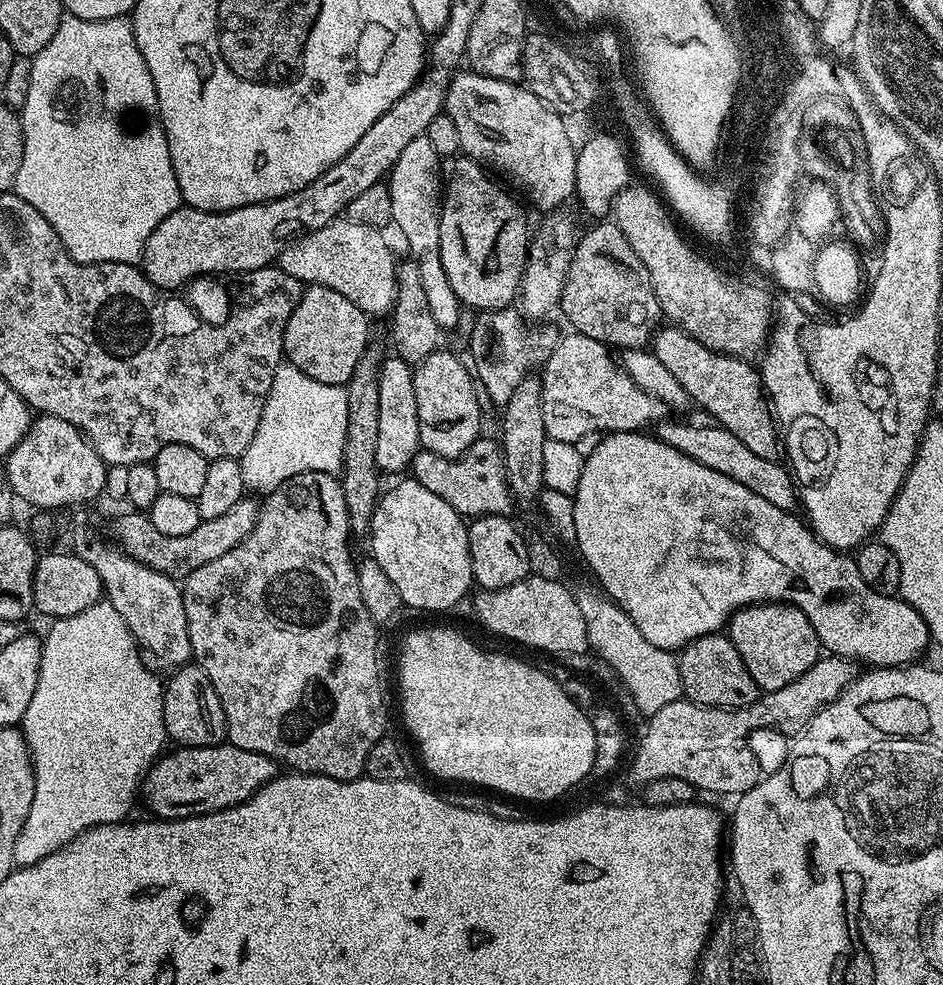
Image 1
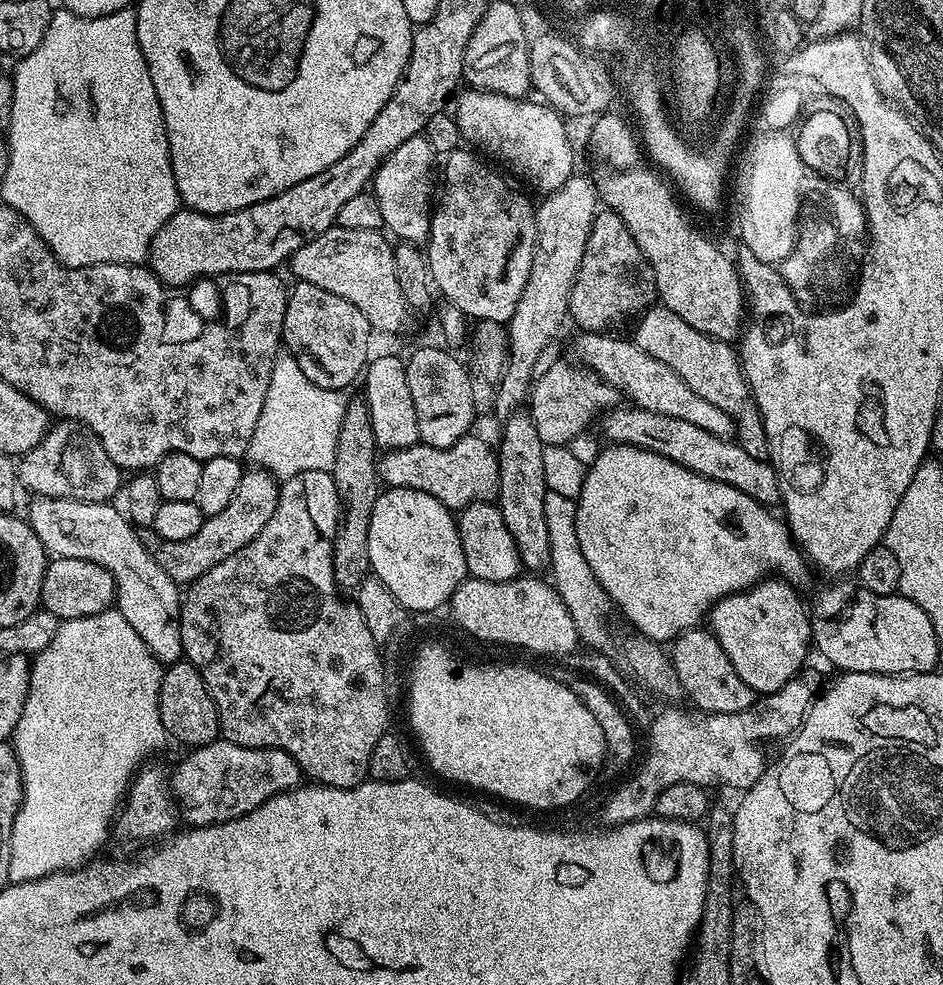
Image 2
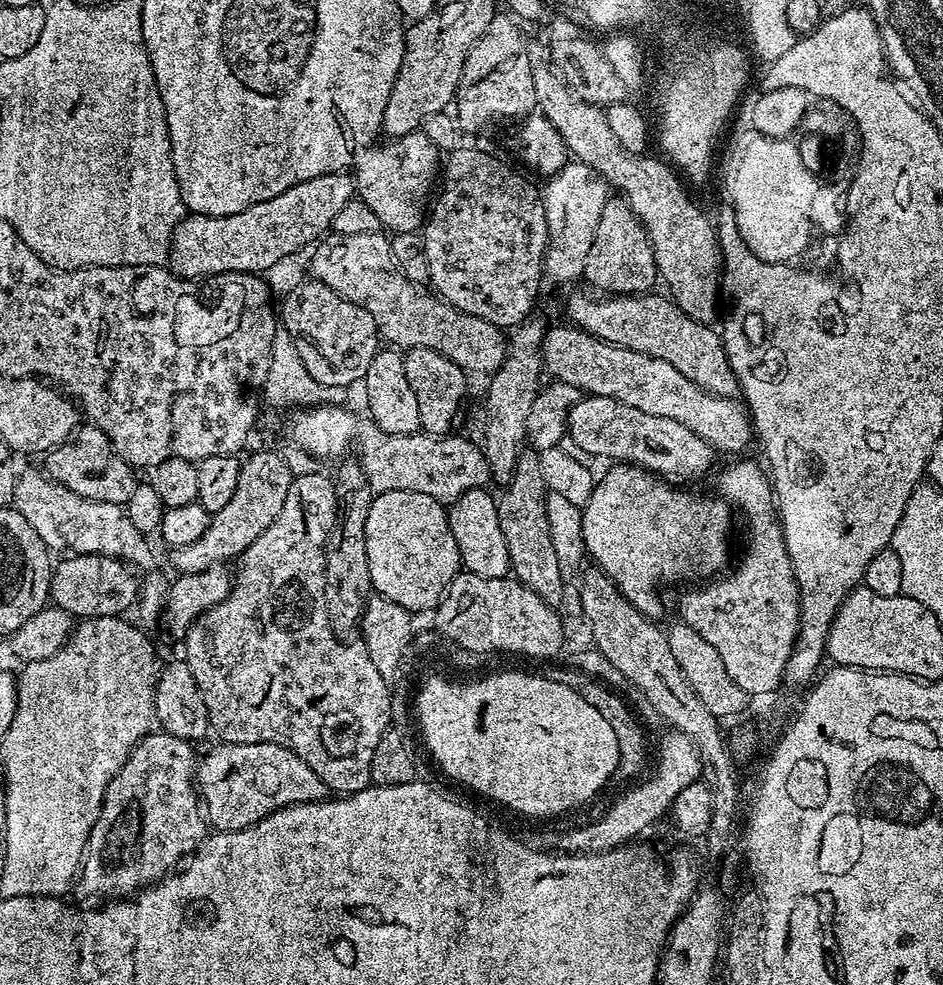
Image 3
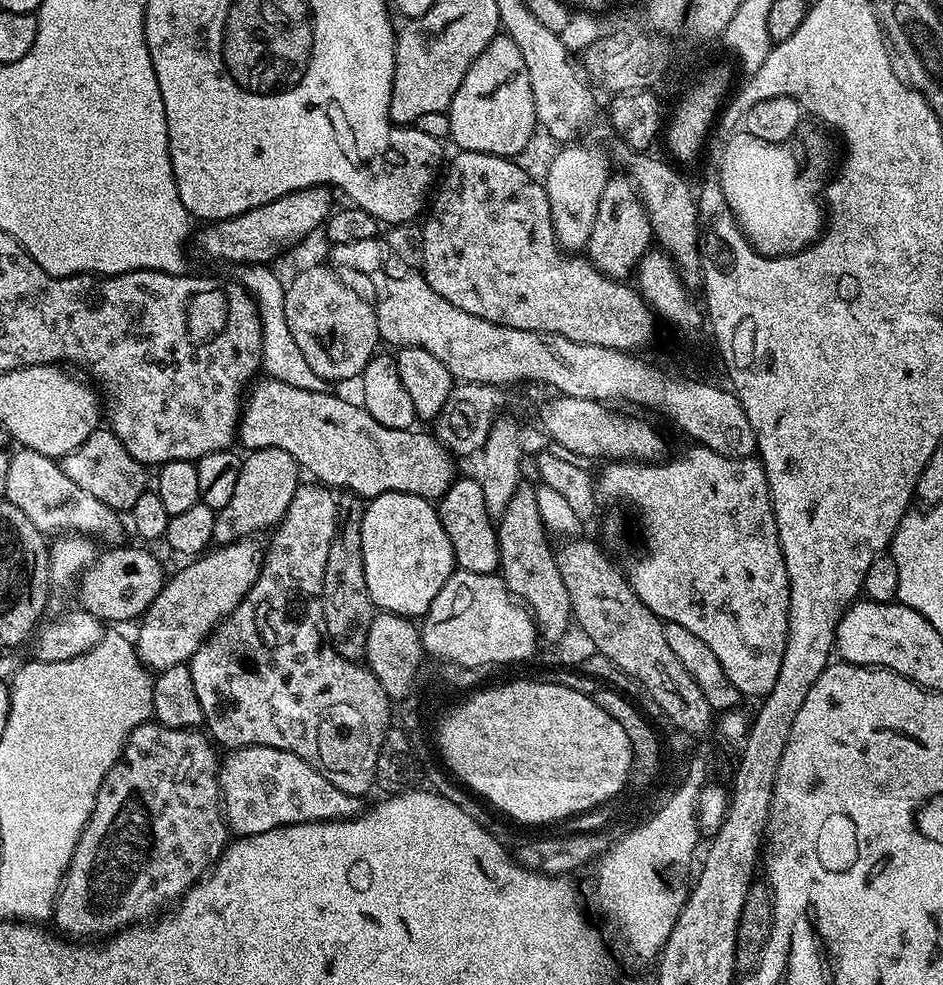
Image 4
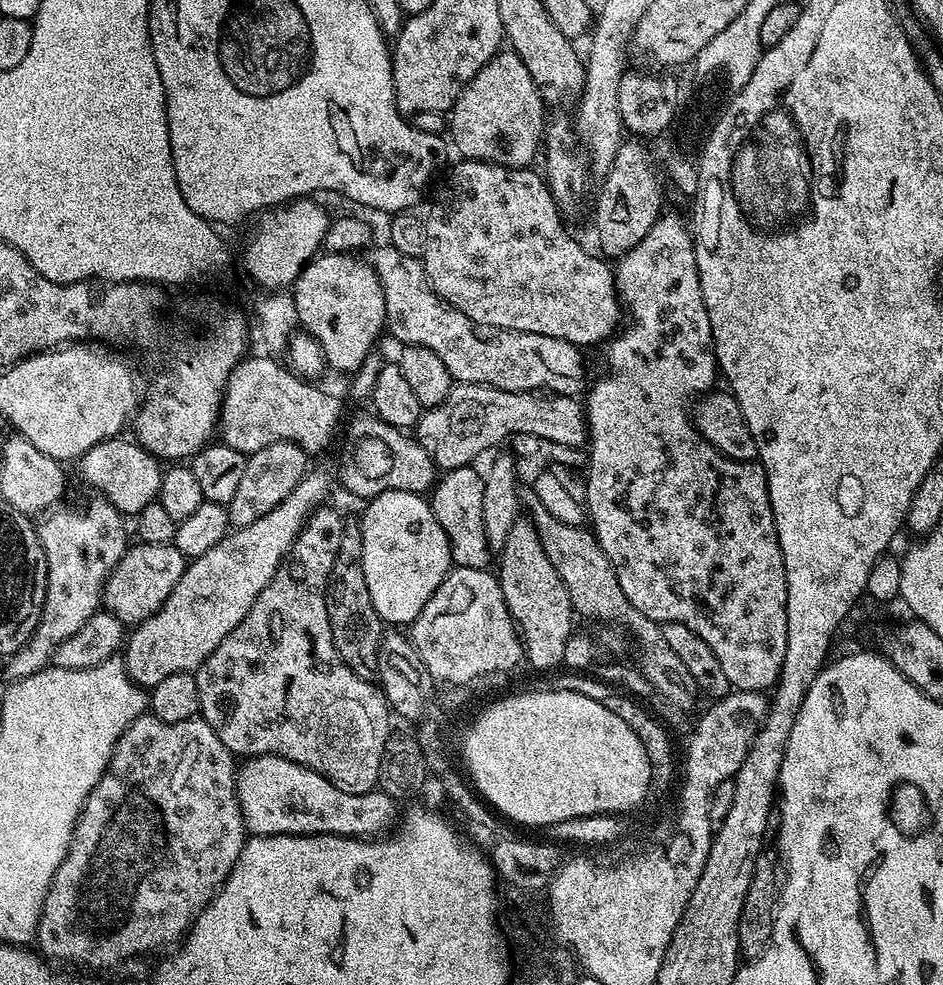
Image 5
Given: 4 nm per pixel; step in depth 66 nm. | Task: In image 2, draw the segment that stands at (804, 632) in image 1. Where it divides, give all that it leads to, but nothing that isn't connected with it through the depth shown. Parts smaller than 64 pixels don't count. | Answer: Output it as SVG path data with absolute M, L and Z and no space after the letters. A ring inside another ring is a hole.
M765 578L742 592L722 597L713 604L712 611L706 617L707 627L722 646L722 650L726 650L726 658L730 658L730 666L738 670L738 678L742 678L742 682L746 682L746 686L750 686L757 694L776 692L805 667L804 659L813 643L812 621L809 609L800 601L796 591L786 580Z

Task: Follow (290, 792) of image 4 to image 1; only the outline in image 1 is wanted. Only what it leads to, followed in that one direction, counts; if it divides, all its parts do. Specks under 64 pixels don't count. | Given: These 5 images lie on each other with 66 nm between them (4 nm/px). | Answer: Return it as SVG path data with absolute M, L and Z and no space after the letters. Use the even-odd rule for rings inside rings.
M227 742L222 744L215 744L214 746L202 746L201 748L186 748L183 746L175 749L177 752L171 752L171 750L165 751L161 755L160 759L152 765L144 774L142 781L142 796L144 792L144 800L148 803L149 813L155 814L161 820L181 820L182 818L190 818L191 816L201 816L202 814L210 814L211 812L217 812L218 810L226 810L230 806L235 804L241 804L246 802L252 797L256 791L262 786L266 786L273 778L278 775L278 765L276 761L271 760L269 756L263 756L262 754L254 754L254 750L242 750L238 746L229 744Z

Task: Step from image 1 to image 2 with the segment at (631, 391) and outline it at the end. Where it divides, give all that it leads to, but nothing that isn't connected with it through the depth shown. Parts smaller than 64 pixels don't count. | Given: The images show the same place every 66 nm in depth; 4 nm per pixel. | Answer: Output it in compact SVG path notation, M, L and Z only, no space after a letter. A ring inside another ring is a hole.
M552 364L544 373L535 377L530 391L530 415L538 430L538 438L545 446L564 446L588 423L601 414L617 407L618 393L595 372L584 366Z

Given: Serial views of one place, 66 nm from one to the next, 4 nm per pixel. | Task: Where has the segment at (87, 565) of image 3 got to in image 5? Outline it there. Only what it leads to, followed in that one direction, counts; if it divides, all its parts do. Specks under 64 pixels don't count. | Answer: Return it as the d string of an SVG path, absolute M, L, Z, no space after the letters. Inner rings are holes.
M133 543L124 551L104 584L103 607L126 626L142 623L150 618L150 614L157 612L166 598L170 598L170 590L178 586L178 578L182 578L185 563L186 557L176 549L175 543Z

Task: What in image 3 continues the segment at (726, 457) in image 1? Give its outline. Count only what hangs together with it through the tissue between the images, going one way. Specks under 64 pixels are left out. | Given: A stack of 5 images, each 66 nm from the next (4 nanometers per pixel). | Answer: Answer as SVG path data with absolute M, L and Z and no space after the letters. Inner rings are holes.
M585 395L577 400L568 410L566 436L581 448L579 451L585 457L601 456L607 462L637 464L661 478L677 476L680 482L688 482L684 480L694 476L704 476L717 467L716 449L710 446L710 442L702 442L694 430L671 418L661 418L659 414L645 414L638 410L638 406L618 402L618 398Z

